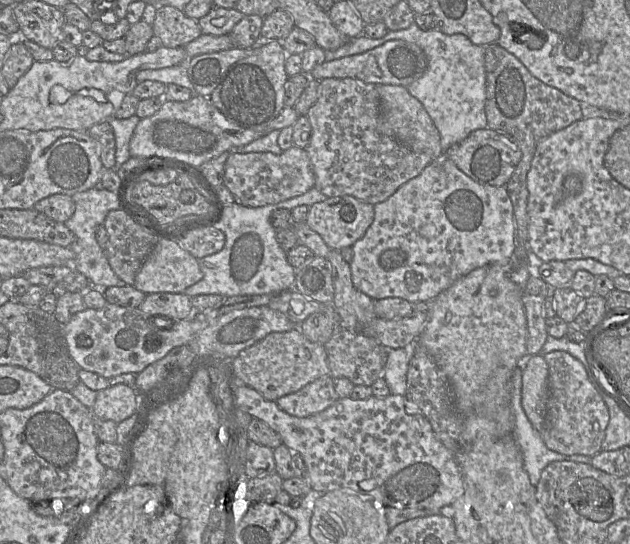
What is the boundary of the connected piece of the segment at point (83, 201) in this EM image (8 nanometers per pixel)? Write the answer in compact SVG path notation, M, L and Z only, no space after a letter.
M99 183L87 191L75 193L72 198L75 203L75 212L64 224L76 236L75 242L70 246L76 255L72 263L73 269L85 275L103 294L108 287L125 286L126 283L118 278L110 267L105 252L99 246L95 235L97 228L103 225L107 214L112 210L121 209L120 194L103 188Z

